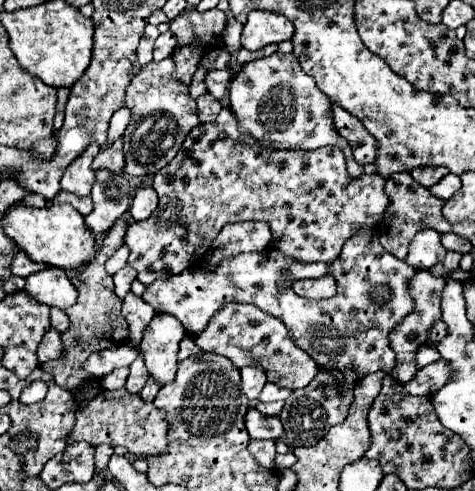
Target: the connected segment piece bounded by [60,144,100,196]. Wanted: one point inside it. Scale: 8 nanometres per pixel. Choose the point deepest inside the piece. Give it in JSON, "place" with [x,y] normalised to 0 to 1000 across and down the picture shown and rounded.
{"place":[166,360]}

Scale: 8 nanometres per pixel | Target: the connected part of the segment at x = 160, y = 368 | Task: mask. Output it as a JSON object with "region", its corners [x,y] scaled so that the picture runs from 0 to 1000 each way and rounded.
{"region":[[[333,640],[303,672],[295,717],[303,721],[307,749],[324,774],[354,782],[371,766],[375,701],[392,684],[379,652],[358,640]]]}

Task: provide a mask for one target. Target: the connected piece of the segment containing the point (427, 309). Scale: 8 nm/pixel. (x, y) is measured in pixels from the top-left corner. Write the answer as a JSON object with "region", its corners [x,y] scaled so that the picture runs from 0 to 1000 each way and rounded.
{"region":[[[884,550],[867,570],[863,570],[863,595],[876,611],[872,635],[863,644],[855,644],[825,676],[821,676],[821,701],[825,713],[834,717],[834,733],[838,733],[838,749],[829,749],[829,770],[838,778],[863,778],[880,749],[872,749],[872,717],[880,717],[884,705],[901,701],[901,676],[914,664],[914,656],[931,652],[931,631],[926,631],[926,611],[931,611],[931,587],[939,582],[935,566],[918,566],[909,562],[901,550]]]}

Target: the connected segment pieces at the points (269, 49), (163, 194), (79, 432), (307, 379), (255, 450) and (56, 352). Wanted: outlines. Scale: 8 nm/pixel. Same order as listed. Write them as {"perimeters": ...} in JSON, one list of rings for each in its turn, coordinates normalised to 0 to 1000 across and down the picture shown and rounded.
{"perimeters":[[[[568,90],[568,94],[560,94],[560,98],[535,102],[535,106],[526,106],[526,102],[518,102],[518,98],[505,98],[505,102],[501,102],[501,110],[497,110],[497,118],[501,118],[501,126],[505,126],[505,130],[522,130],[522,126],[531,126],[531,122],[543,122],[543,118],[568,114],[568,110],[577,110],[581,102],[585,102],[585,94],[581,94],[581,90]]],[[[467,220],[459,240],[442,253],[421,253],[417,261],[400,265],[400,277],[392,277],[379,310],[366,318],[366,326],[358,334],[349,334],[328,358],[324,358],[324,387],[333,391],[337,399],[337,411],[333,411],[333,424],[324,432],[324,440],[316,440],[316,448],[303,448],[303,452],[278,452],[269,460],[269,473],[265,473],[265,485],[261,485],[261,497],[274,505],[274,525],[269,525],[269,538],[291,554],[291,570],[299,578],[320,578],[324,570],[337,570],[337,566],[358,566],[392,546],[404,546],[408,538],[417,538],[425,530],[425,521],[434,517],[434,509],[446,501],[446,489],[459,481],[459,473],[484,456],[484,452],[497,452],[497,448],[560,448],[573,464],[573,501],[585,505],[589,513],[606,517],[606,521],[619,521],[627,525],[632,534],[682,534],[682,538],[699,538],[724,493],[745,481],[745,473],[754,473],[758,464],[775,460],[775,464],[792,464],[800,452],[804,452],[804,440],[821,415],[821,403],[813,399],[808,391],[808,367],[792,354],[762,354],[758,363],[737,363],[728,354],[728,326],[724,326],[724,314],[716,301],[703,301],[703,297],[682,297],[682,301],[669,301],[669,305],[568,305],[564,297],[552,297],[543,285],[535,285],[531,277],[509,277],[501,269],[501,257],[497,257],[497,240],[493,232],[484,228],[484,220]]],[[[215,794],[206,807],[173,835],[160,839],[160,864],[143,888],[143,904],[152,900],[185,900],[189,908],[232,904],[232,908],[261,908],[274,925],[291,933],[349,925],[354,912],[354,855],[349,839],[328,831],[324,823],[307,823],[295,815],[295,802],[274,802],[257,794]]],[[[476,619],[459,635],[459,644],[451,644],[442,652],[434,672],[404,688],[408,688],[413,705],[425,709],[429,717],[451,717],[451,721],[476,725],[501,749],[531,745],[531,741],[552,745],[560,754],[564,778],[577,778],[606,794],[648,786],[674,754],[665,745],[665,737],[615,697],[602,664],[589,652],[581,652],[568,640],[560,644],[560,635],[535,627],[531,619]]],[[[526,896],[522,916],[556,953],[577,953],[577,929],[581,929],[577,896]]],[[[109,668],[97,676],[93,692],[80,705],[80,737],[93,741],[93,737],[105,737],[105,733],[118,733],[131,725],[135,725],[135,705],[126,692],[126,676]]]]}

